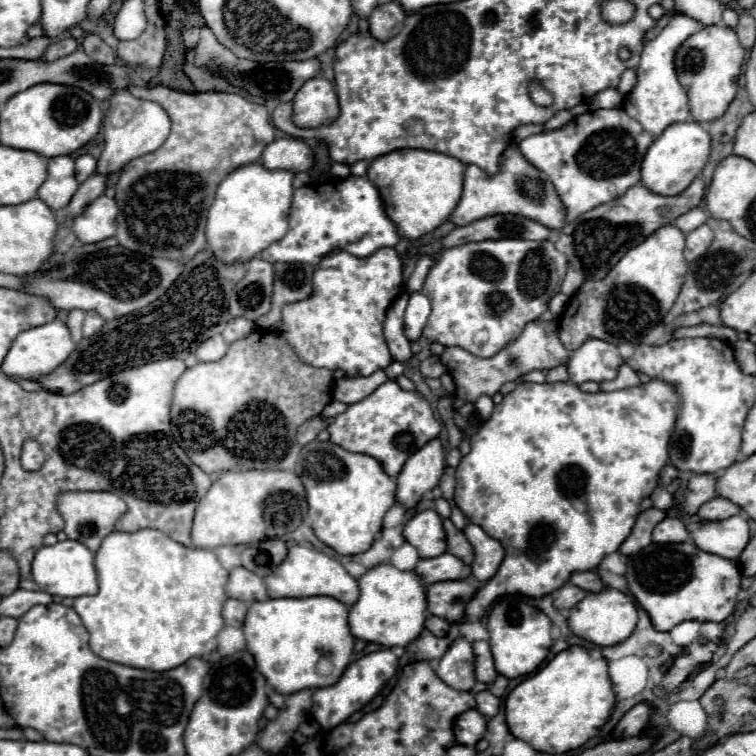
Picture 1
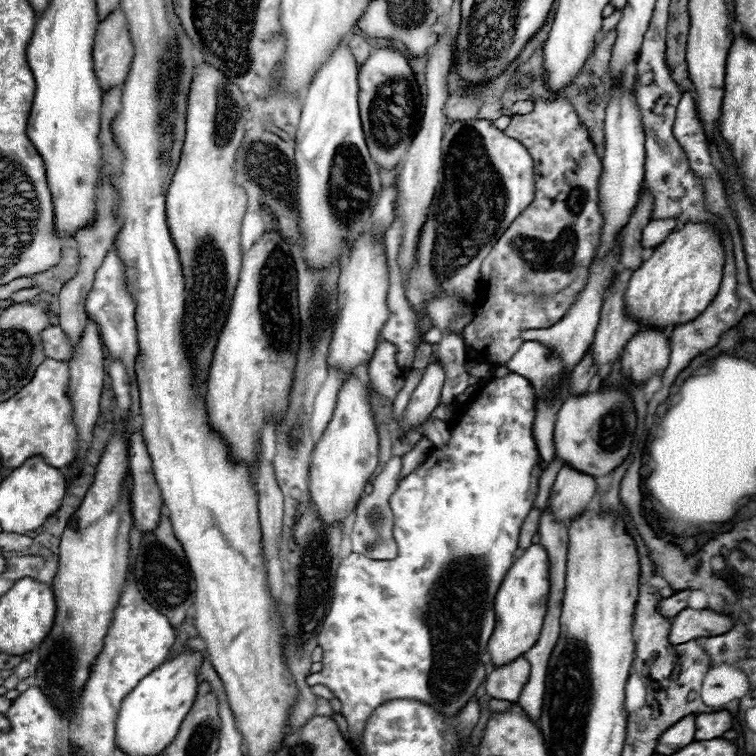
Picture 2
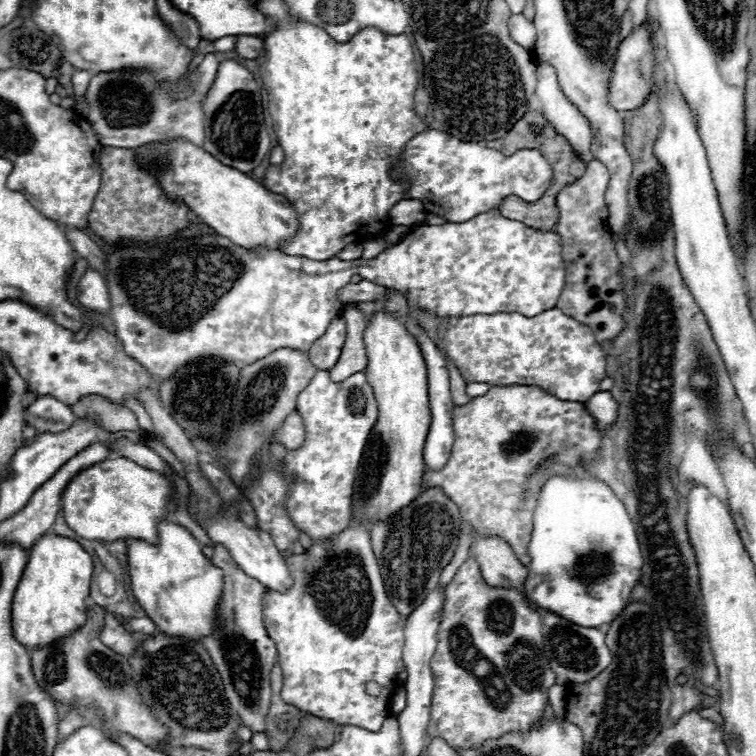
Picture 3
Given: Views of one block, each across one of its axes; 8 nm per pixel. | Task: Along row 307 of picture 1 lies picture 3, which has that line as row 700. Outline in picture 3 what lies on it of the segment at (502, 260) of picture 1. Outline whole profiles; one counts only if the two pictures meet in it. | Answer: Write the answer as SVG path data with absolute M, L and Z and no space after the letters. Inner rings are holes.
M472 556L458 568L446 586L446 604L430 670L434 676L434 692L428 734L456 748L482 748L486 740L498 740L508 732L530 732L544 720L548 690L556 684L548 658L544 658L540 616L528 608L518 590L488 586Z

